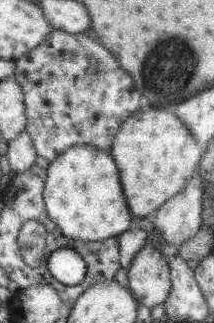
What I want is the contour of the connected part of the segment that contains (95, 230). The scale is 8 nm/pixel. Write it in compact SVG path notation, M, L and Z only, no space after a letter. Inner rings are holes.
M80 144L66 149L48 165L43 198L50 220L71 240L97 242L130 229L133 215L110 152Z

